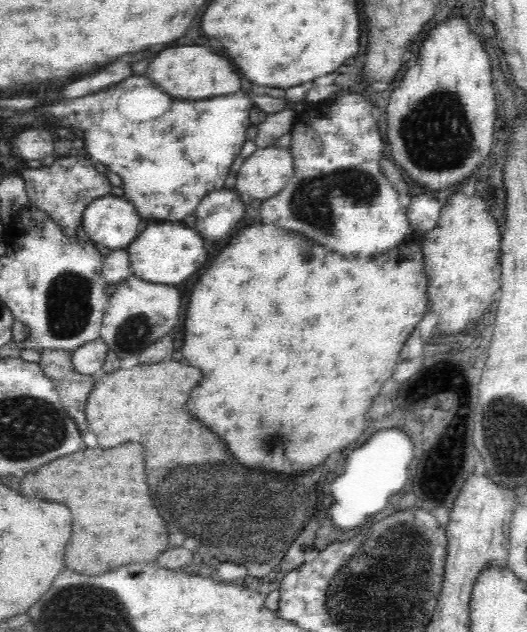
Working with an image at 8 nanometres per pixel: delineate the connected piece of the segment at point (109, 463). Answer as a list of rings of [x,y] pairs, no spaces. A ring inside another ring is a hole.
[[[129,442],[119,444],[111,450],[95,448],[63,456],[59,460],[53,460],[51,464],[37,468],[33,474],[27,474],[27,478],[23,477],[23,484],[20,486],[23,496],[41,496],[43,500],[57,500],[59,504],[65,504],[73,514],[73,538],[67,544],[65,552],[67,568],[73,568],[75,572],[89,572],[89,576],[97,576],[97,572],[105,572],[105,568],[117,568],[117,564],[133,564],[137,560],[155,562],[159,554],[165,552],[169,544],[169,532],[165,528],[163,518],[143,516],[159,514],[149,496],[143,460],[143,448],[139,444]],[[103,472],[109,474],[109,482],[107,476],[103,478]]]

